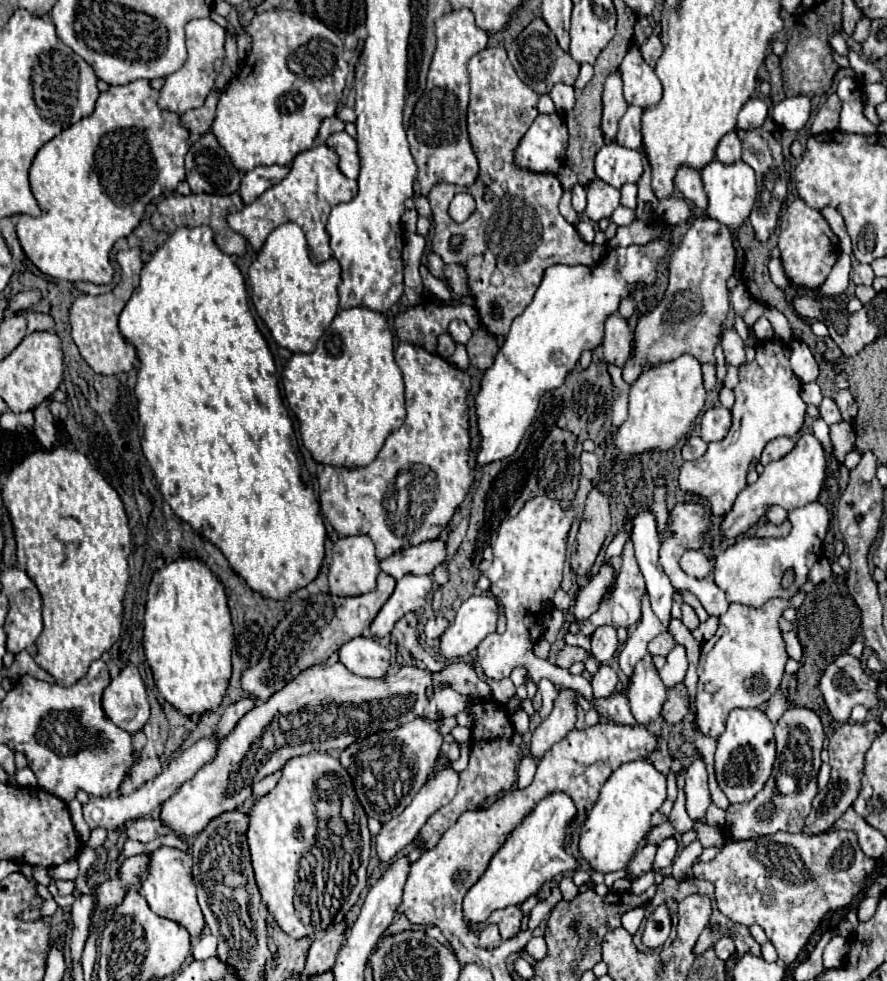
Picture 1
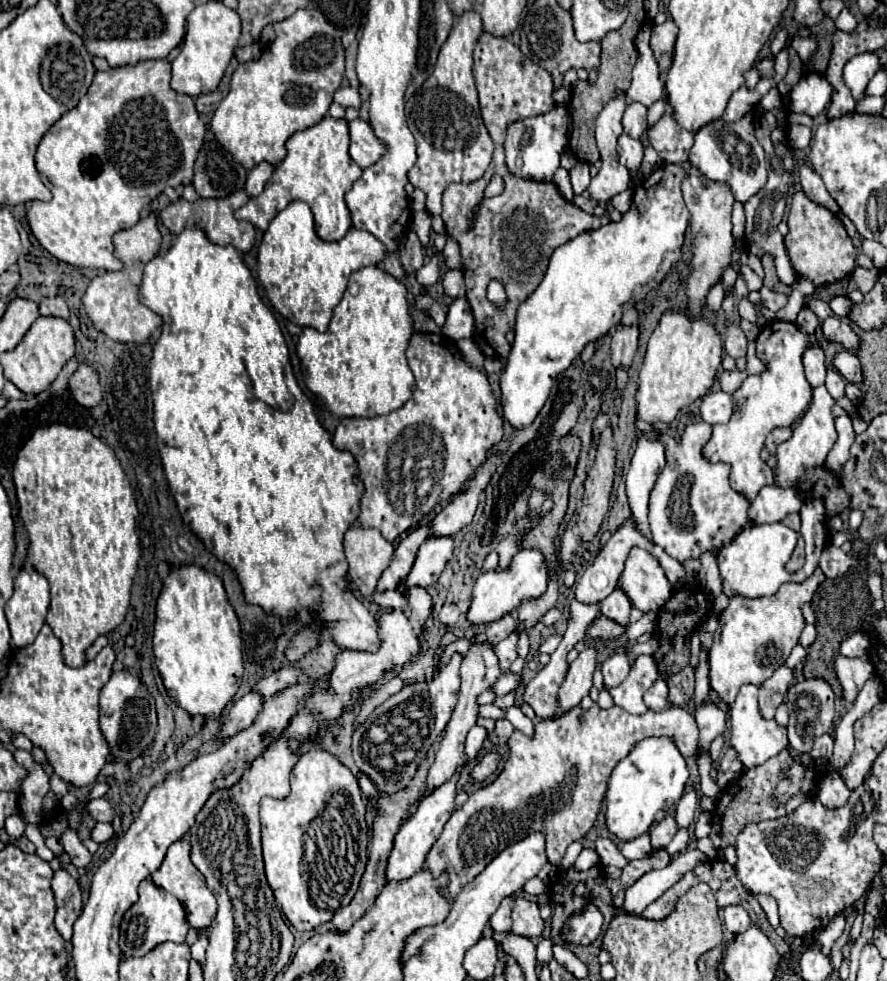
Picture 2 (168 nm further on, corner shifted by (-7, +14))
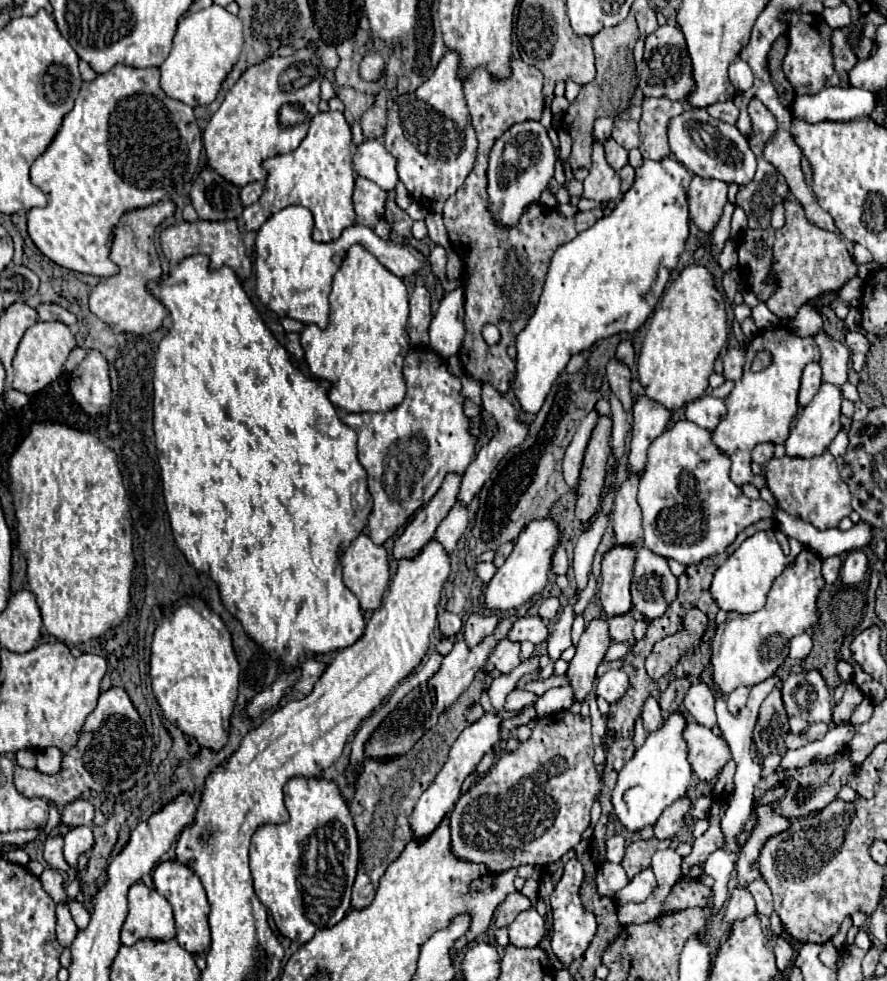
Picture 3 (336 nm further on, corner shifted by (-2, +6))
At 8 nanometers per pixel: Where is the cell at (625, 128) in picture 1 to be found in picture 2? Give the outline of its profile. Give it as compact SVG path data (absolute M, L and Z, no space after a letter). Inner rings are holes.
M631 102L623 116L623 128L625 134L629 134L631 138L641 138L647 128L647 108L639 102Z

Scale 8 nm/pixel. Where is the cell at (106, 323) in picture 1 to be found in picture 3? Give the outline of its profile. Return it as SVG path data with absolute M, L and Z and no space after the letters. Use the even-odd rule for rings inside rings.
M162 200L146 208L126 210L120 218L120 224L114 234L114 248L110 254L112 260L118 264L120 272L116 276L100 280L98 286L90 292L90 310L102 322L110 324L114 332L150 334L162 326L162 320L168 314L164 304L150 294L146 282L160 280L162 270L160 270L158 252L154 248L154 232L168 216L174 214L174 210L176 210L176 204L172 200Z

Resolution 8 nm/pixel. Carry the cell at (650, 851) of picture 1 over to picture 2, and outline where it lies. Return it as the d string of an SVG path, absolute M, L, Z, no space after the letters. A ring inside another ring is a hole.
M665 816L665 818L663 818L661 822L657 822L657 824L651 828L651 832L649 832L649 836L651 836L651 848L653 848L653 850L665 848L675 834L677 834L677 824L675 824L673 816Z

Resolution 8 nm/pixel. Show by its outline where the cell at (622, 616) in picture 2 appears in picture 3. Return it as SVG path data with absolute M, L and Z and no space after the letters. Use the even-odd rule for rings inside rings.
M612 546L602 556L600 604L608 616L624 614L632 608L630 582L636 560L636 546Z

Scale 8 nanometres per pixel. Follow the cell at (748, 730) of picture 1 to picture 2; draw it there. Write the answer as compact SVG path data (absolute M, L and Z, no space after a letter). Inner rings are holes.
M743 686L737 694L737 700L731 706L729 712L729 724L731 724L731 738L729 744L737 752L737 760L743 766L743 772L761 766L769 758L777 756L787 748L787 730L781 728L775 720L765 720L759 712L759 702L757 702L757 686Z

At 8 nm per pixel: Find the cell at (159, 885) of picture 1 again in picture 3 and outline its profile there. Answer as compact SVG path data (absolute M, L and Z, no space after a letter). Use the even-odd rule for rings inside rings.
M168 860L168 862L160 862L158 868L152 874L154 878L154 888L158 894L162 894L172 910L174 910L174 920L176 920L176 940L180 942L180 946L184 946L184 950L188 950L190 954L198 956L202 952L206 952L210 948L210 926L208 926L208 900L206 900L206 892L204 886L200 882L200 878L190 872L186 866Z

